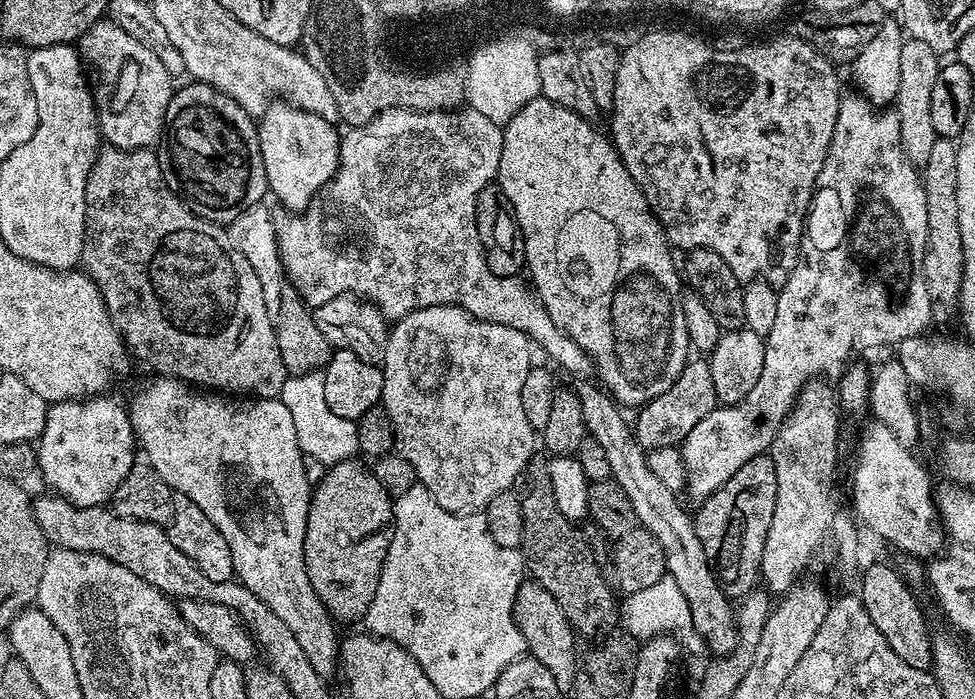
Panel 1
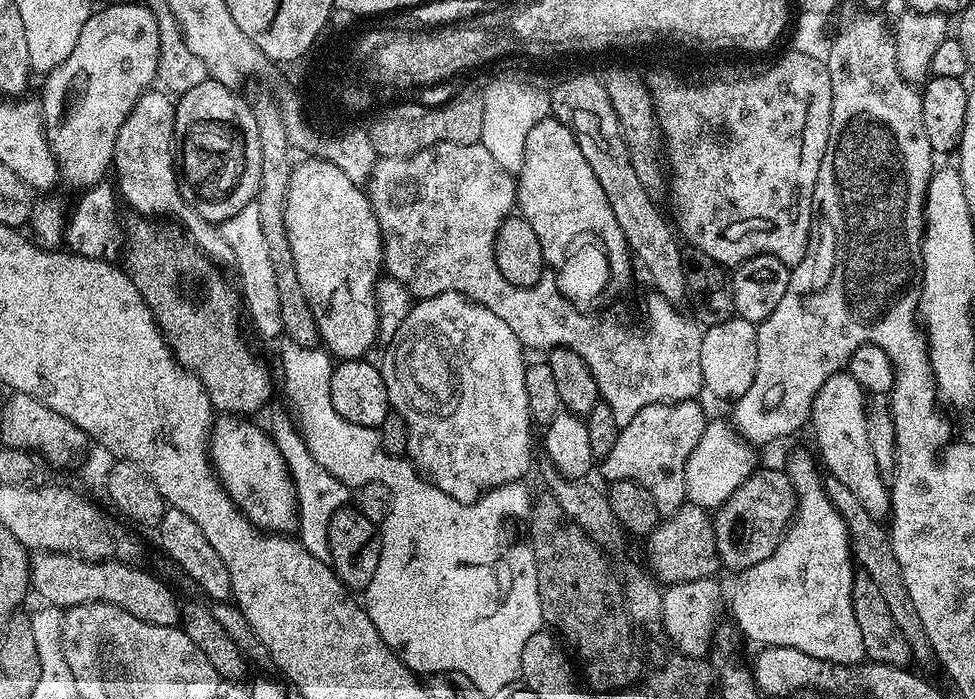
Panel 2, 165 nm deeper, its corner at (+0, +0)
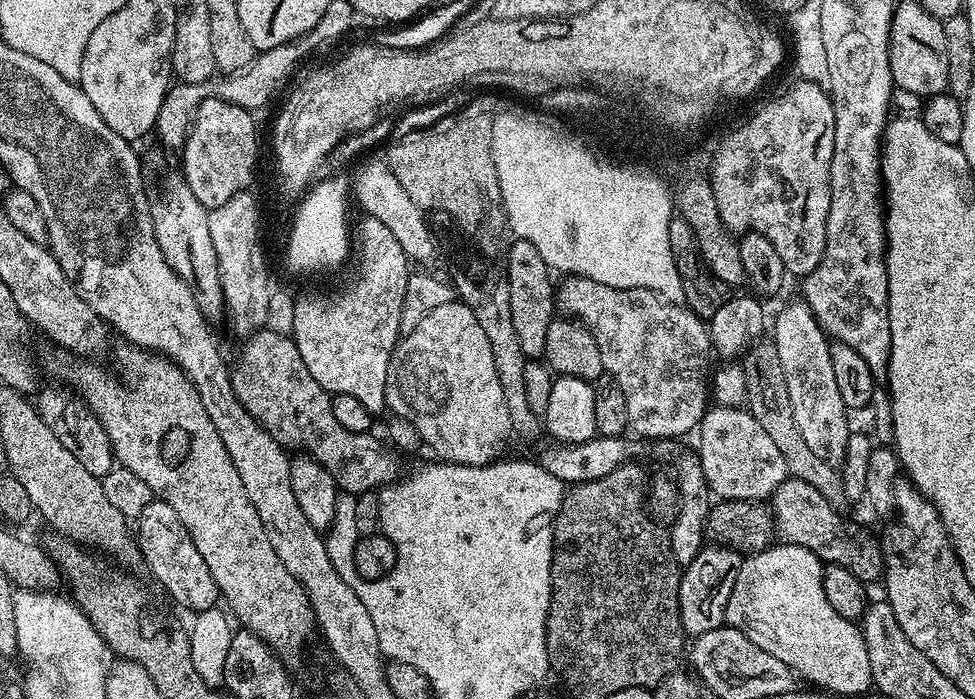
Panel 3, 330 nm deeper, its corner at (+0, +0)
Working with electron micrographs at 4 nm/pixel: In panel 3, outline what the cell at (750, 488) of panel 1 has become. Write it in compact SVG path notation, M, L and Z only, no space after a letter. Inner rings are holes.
M791 478L781 482L775 492L770 497L770 507L772 510L772 519L774 521L774 532L783 543L797 544L806 550L810 550L819 560L823 560L825 564L837 564L838 566L846 566L846 570L850 570L850 574L854 574L854 578L858 578L865 586L872 586L872 583L879 581L884 575L884 549L881 541L876 540L863 528L860 524L855 524L852 520L843 520L839 516L837 505L830 503L826 498L822 498L822 494L818 494L818 490L814 490L814 486L809 486L807 482L801 480L793 480Z

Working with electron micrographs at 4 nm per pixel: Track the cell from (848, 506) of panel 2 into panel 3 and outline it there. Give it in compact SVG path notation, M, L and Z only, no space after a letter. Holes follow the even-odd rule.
M764 343L753 344L742 356L747 411L751 412L758 426L762 426L766 434L770 434L774 446L778 446L791 479L807 482L809 486L814 486L814 490L818 490L818 494L822 494L822 498L837 506L843 505L846 499L841 473L833 465L822 462L822 458L818 458L818 454L814 454L814 450L806 446L806 441L798 431L798 422L794 422L794 406L790 406L790 390L786 390L786 370L782 370L778 350L775 343Z

